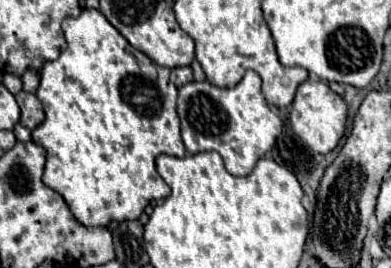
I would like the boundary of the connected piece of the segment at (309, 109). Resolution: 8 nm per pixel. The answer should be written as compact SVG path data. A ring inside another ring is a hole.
M308 79L296 91L296 97L290 109L290 127L310 151L326 155L338 145L338 141L344 135L346 113L348 113L348 105L340 95L336 95L326 83Z

